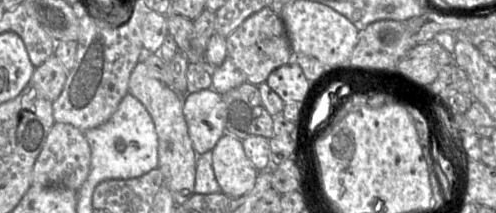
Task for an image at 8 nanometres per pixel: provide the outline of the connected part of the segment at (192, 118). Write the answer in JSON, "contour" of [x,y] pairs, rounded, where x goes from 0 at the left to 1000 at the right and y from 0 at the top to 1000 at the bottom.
{"contour":[[[429,418],[379,437],[369,460],[369,531],[397,728],[425,714],[454,629],[454,493]]]}

